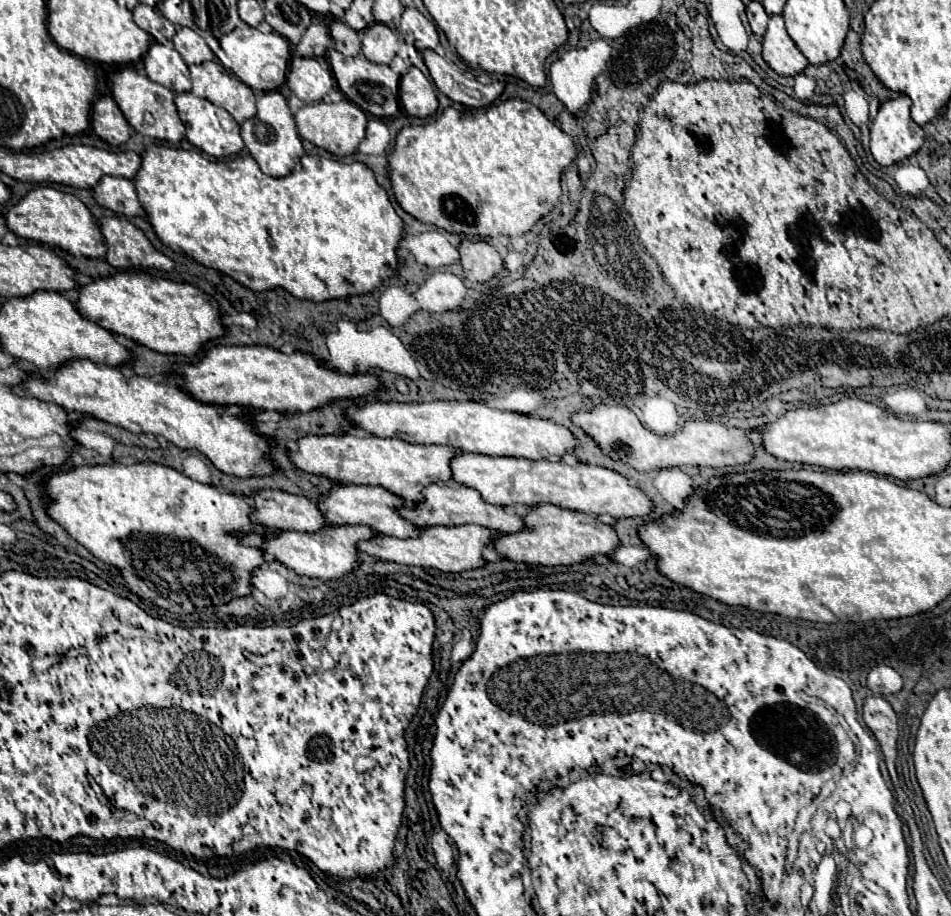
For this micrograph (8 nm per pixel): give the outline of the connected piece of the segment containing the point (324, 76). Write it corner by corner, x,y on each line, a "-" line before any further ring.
296,55
290,63
288,87
304,103
322,101
334,85
334,77
312,57

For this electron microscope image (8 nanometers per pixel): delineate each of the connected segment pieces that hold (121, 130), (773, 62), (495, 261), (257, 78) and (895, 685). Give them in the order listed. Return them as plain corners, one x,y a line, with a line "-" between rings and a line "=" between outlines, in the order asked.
102,97
92,107
94,133
108,145
118,147
130,139
130,123
112,97
=
772,15
768,21
768,31
762,41
762,59
784,77
794,77
808,67
808,59
786,33
784,19
780,15
=
462,239
458,251
462,257
466,279
472,283
484,283
504,267
500,253
484,241
470,243
468,239
=
265,20
258,27
248,27
248,25
236,27
234,31
220,37
220,51
216,53
216,57
223,67
236,73
248,87
262,89
262,91
274,91
286,79
290,60
290,43
282,35
270,33
272,31
274,30
=
878,665
868,673
868,689
874,695
890,695
902,689
902,677
888,665

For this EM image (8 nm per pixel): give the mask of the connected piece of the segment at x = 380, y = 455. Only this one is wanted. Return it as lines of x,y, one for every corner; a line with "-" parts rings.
308,435
298,441
298,453
290,453
290,459
296,467
306,473
326,475
340,483
356,483
356,485
380,485
410,503
418,503
422,497
422,489
430,483
448,483
452,481
450,461
462,455
462,451
454,447
440,445
412,445
396,437
354,437
354,435
326,435
316,437

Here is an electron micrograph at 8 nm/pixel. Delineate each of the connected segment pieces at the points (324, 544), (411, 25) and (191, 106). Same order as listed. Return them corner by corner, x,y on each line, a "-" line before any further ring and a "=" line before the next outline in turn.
334,525
320,529
316,533
300,533
300,531
280,531
276,537
266,539
264,535
248,535
242,539
242,543
248,543
252,547
262,547
264,551
272,553
280,563
286,567
294,569
298,575
306,577
316,577
324,581
336,581
342,579
346,573
352,573
360,567
360,559
356,557
358,553
358,543
362,539
374,539
376,533
370,527
362,525
=
408,7
400,19
400,29
404,32
405,42
416,47
417,50
438,49
438,29
436,25
426,19
416,7
=
178,93
174,99
180,119
186,125
186,137
192,145
196,145
198,149
202,149
206,155
210,157
226,157
226,155
234,155
238,153
244,143
240,137
240,125
234,121
234,117
222,109
212,105
208,99
200,99
192,93

